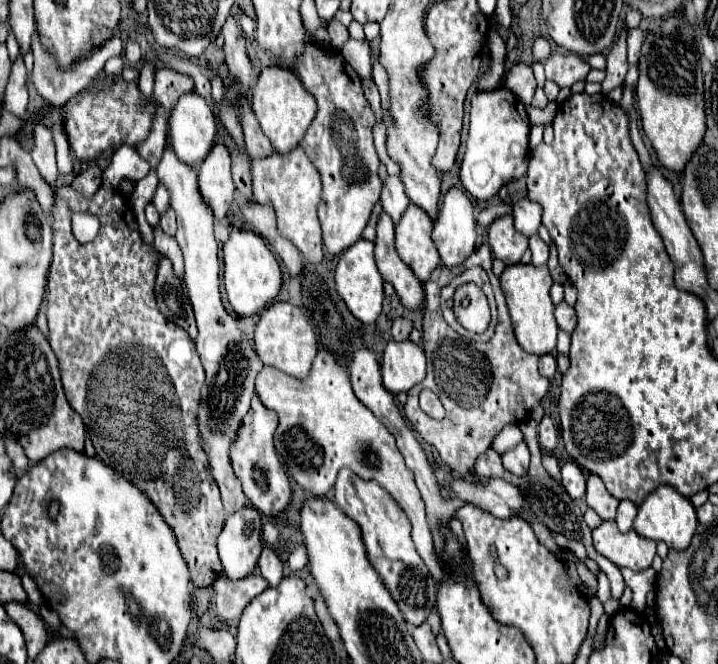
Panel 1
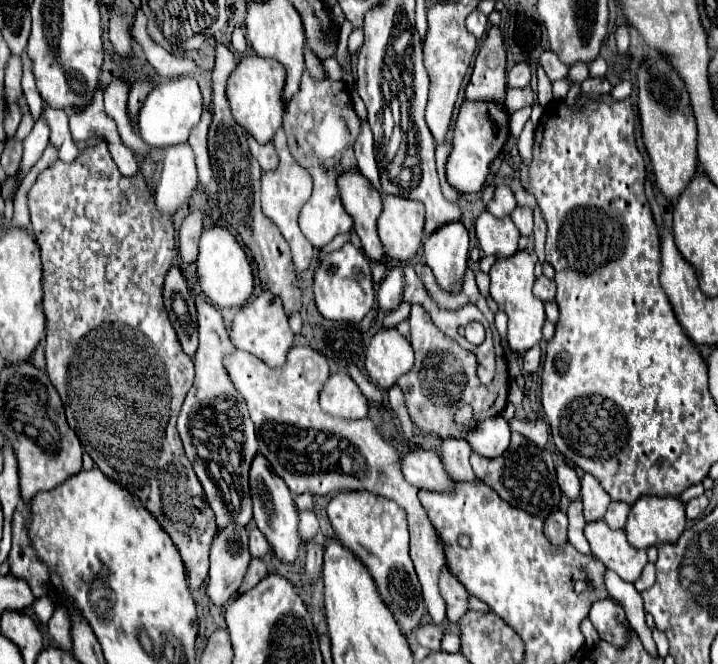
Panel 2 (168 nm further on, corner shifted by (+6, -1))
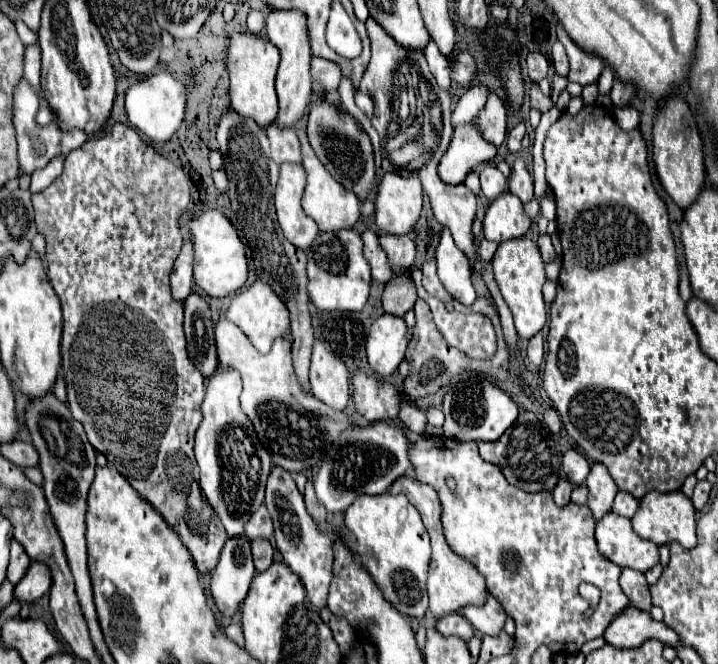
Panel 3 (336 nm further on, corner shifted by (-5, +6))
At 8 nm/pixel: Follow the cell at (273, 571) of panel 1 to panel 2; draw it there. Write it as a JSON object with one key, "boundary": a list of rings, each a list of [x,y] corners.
{"boundary":[[[251,522],[247,526],[247,530],[249,530],[249,550],[251,550],[251,556],[263,558],[269,552],[269,544],[267,544],[265,536],[259,532],[259,528],[255,526],[255,522]]]}

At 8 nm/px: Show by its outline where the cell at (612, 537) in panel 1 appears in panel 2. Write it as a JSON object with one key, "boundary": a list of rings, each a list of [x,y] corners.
{"boundary":[[[597,520],[585,526],[585,538],[605,568],[617,572],[627,582],[635,582],[641,576],[647,552],[633,548],[627,542],[625,530],[611,530],[603,520]]]}

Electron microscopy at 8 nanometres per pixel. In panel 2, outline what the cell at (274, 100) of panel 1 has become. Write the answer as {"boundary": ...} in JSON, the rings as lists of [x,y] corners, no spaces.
{"boundary":[[[255,54],[241,58],[237,68],[227,80],[227,100],[233,118],[237,118],[237,124],[241,124],[241,128],[261,144],[273,140],[275,132],[283,126],[285,114],[285,104],[281,98],[283,82],[285,82],[283,66],[273,58],[261,58]]]}

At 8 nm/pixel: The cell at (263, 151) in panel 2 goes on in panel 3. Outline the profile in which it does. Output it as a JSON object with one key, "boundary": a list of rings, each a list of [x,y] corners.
{"boundary":[[[270,125],[266,129],[266,135],[270,139],[270,149],[272,149],[272,159],[282,165],[282,163],[300,163],[300,143],[294,127],[278,127]]]}

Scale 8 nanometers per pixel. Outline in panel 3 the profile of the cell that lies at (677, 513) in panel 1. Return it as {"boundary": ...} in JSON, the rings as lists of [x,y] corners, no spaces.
{"boundary":[[[682,491],[646,493],[640,499],[640,507],[638,507],[636,515],[632,517],[632,525],[634,525],[634,531],[642,539],[654,541],[656,545],[666,545],[670,541],[678,541],[686,549],[692,549],[692,545],[696,545],[696,509],[690,501],[690,497],[686,497]]]}

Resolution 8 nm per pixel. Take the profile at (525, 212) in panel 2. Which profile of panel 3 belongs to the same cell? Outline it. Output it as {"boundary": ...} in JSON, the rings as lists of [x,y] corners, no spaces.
{"boundary":[[[522,159],[514,161],[512,167],[512,175],[508,179],[508,191],[512,195],[516,195],[522,203],[530,203],[534,199],[534,183],[532,183],[532,175],[526,169]]]}

